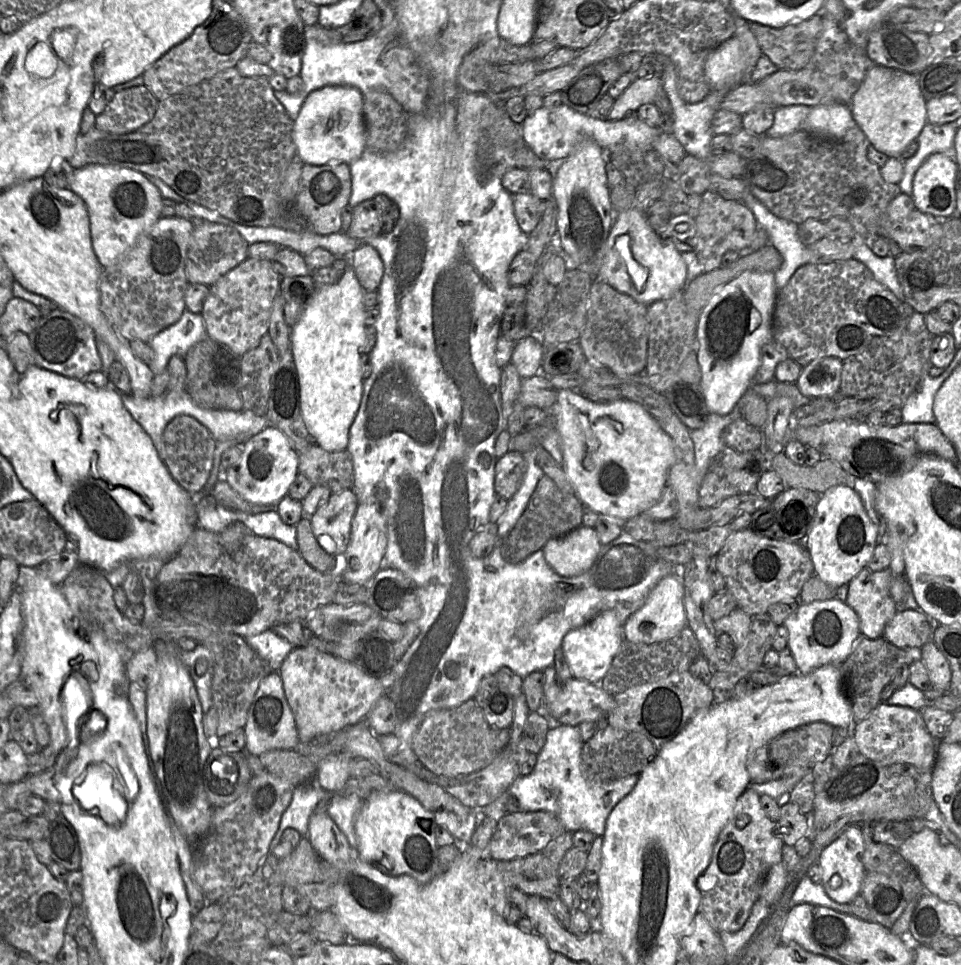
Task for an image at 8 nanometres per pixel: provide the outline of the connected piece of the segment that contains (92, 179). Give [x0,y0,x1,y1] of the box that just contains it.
[68,165,163,270]

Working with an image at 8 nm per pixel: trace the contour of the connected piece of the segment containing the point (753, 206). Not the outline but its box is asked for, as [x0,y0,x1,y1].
[743,190,810,293]

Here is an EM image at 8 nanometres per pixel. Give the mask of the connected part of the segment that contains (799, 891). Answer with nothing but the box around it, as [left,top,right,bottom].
[789,874,851,912]

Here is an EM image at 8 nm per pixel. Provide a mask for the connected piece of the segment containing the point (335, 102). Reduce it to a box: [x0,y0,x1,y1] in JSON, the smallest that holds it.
[292,85,366,165]

